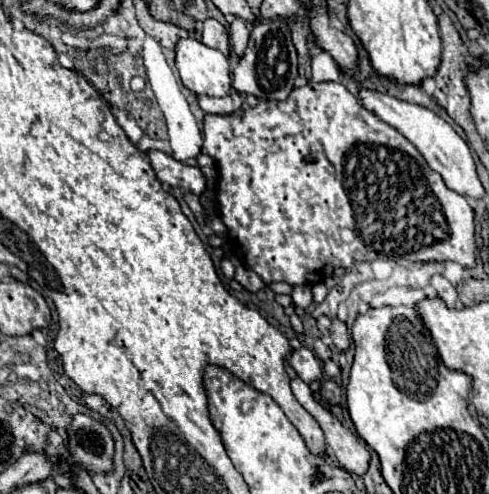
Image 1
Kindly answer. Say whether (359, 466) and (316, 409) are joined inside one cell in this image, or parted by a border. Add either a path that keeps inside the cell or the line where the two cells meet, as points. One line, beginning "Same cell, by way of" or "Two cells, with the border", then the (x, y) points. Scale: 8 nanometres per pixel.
Same cell, by way of (336, 439)

